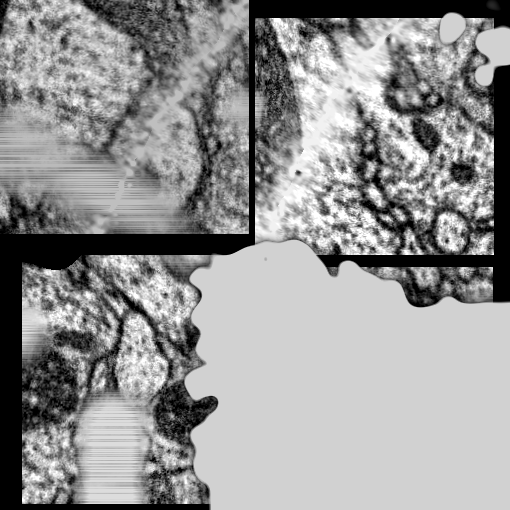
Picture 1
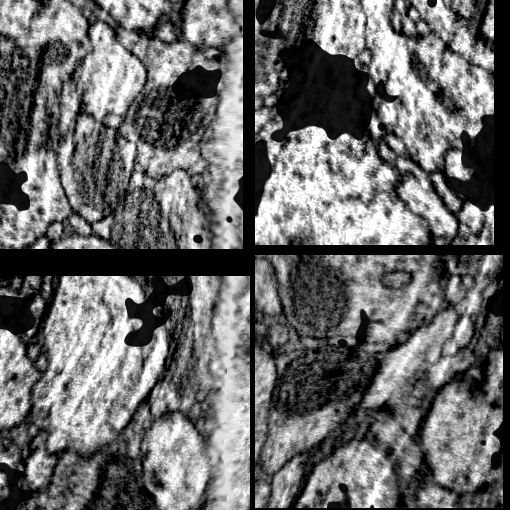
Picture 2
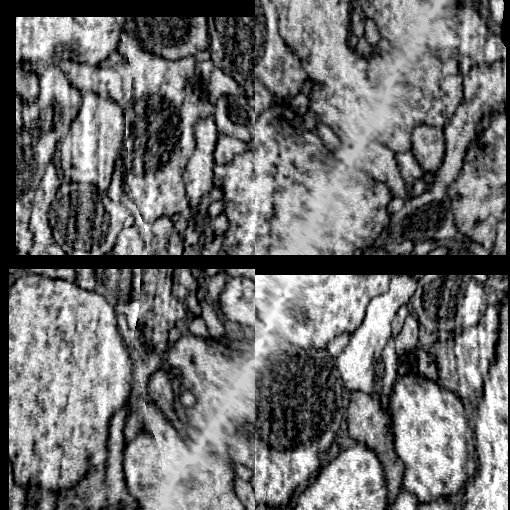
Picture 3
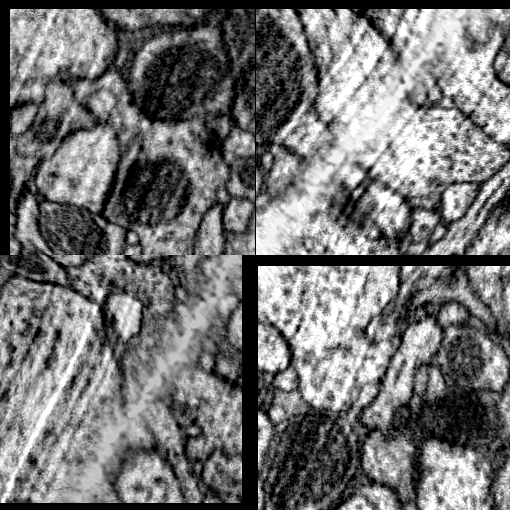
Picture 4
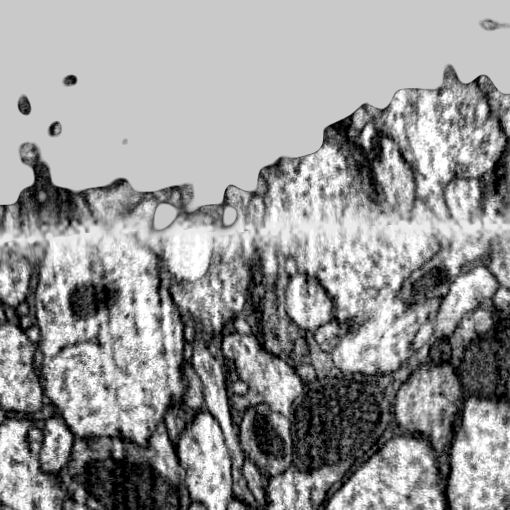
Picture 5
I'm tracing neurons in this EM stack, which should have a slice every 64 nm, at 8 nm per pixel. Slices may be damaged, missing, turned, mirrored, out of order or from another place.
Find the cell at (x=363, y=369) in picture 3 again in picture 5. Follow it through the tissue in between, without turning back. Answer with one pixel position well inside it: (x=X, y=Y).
(x=472, y=288)

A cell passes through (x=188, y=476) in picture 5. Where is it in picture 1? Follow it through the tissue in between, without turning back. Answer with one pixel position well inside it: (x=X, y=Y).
(x=169, y=160)

